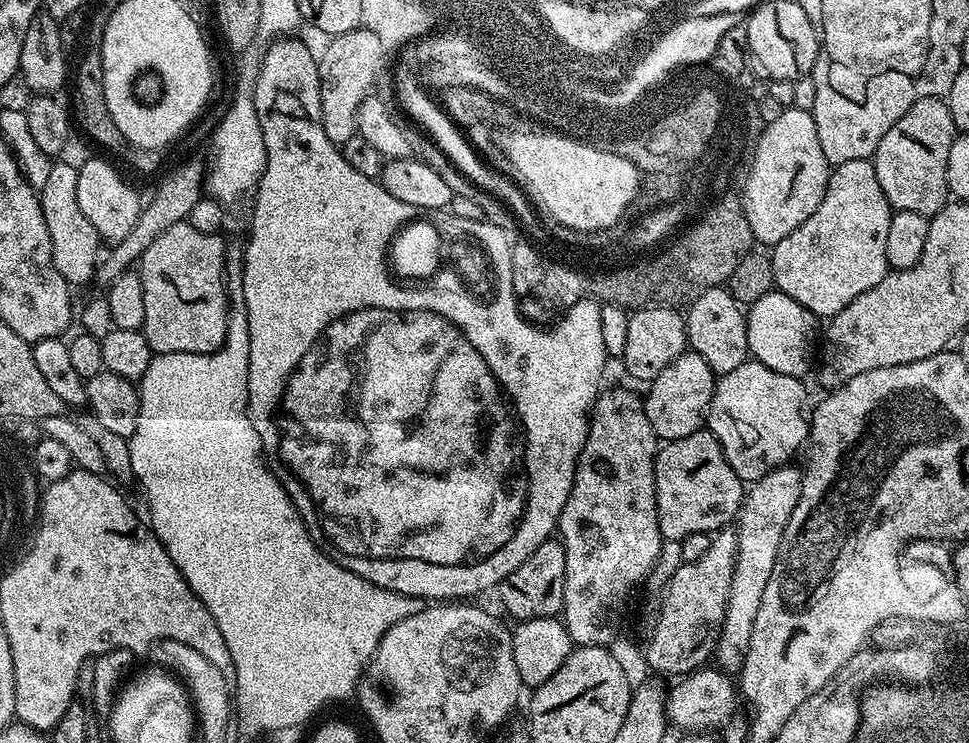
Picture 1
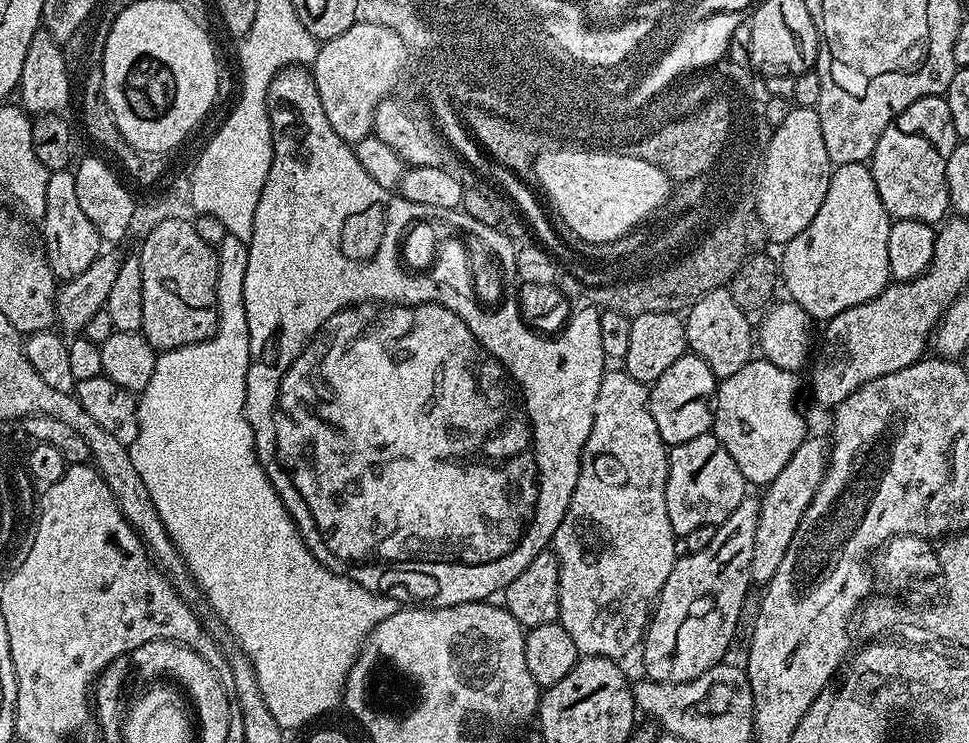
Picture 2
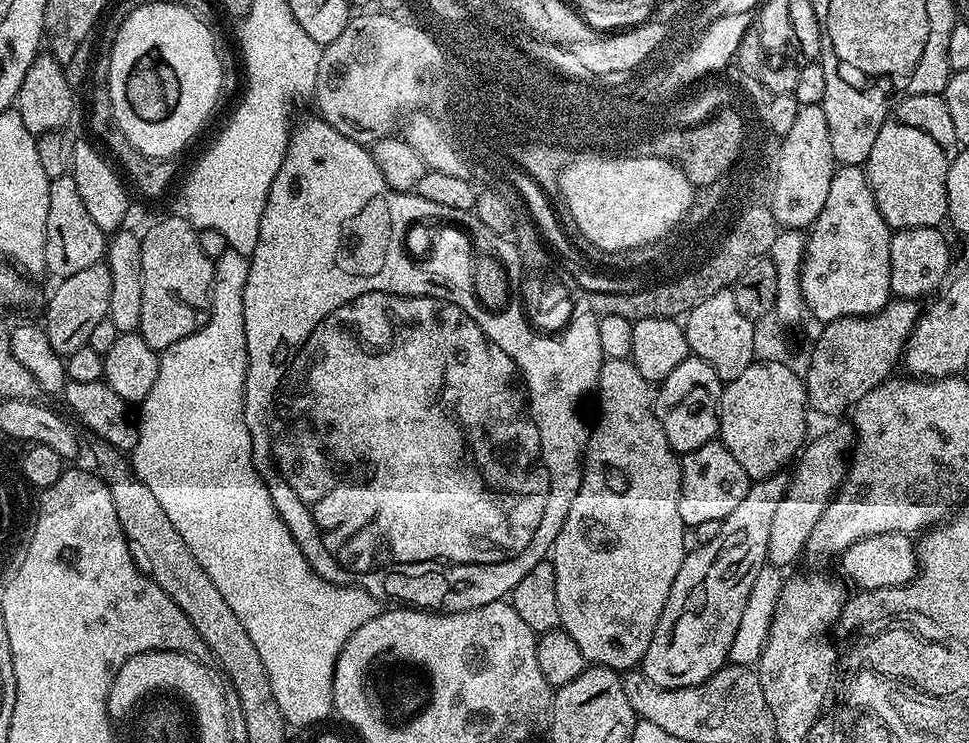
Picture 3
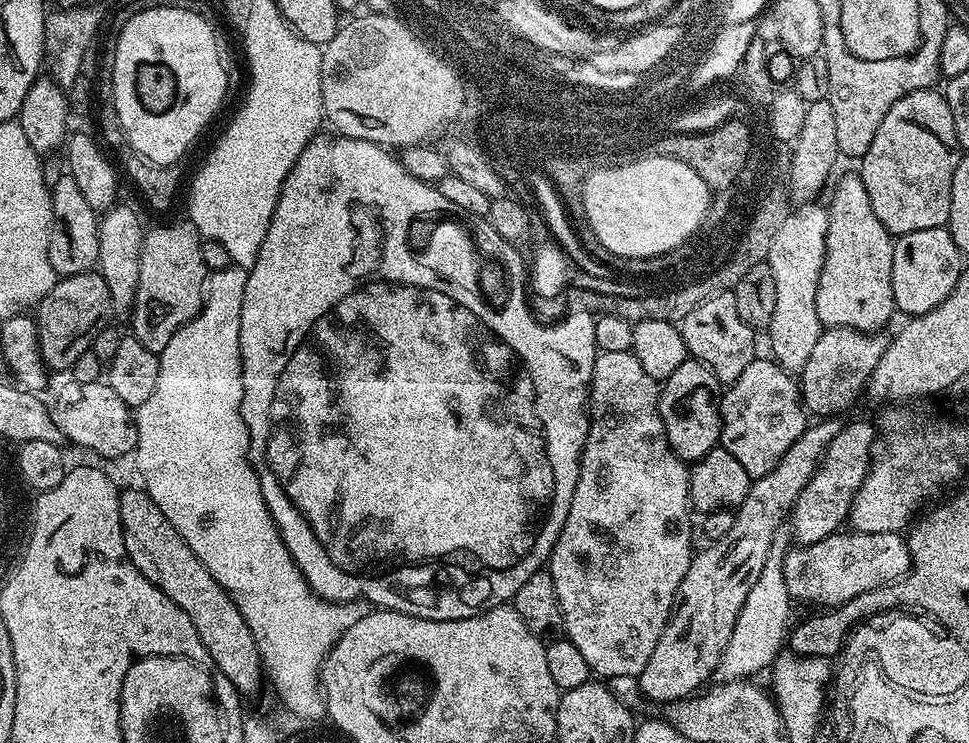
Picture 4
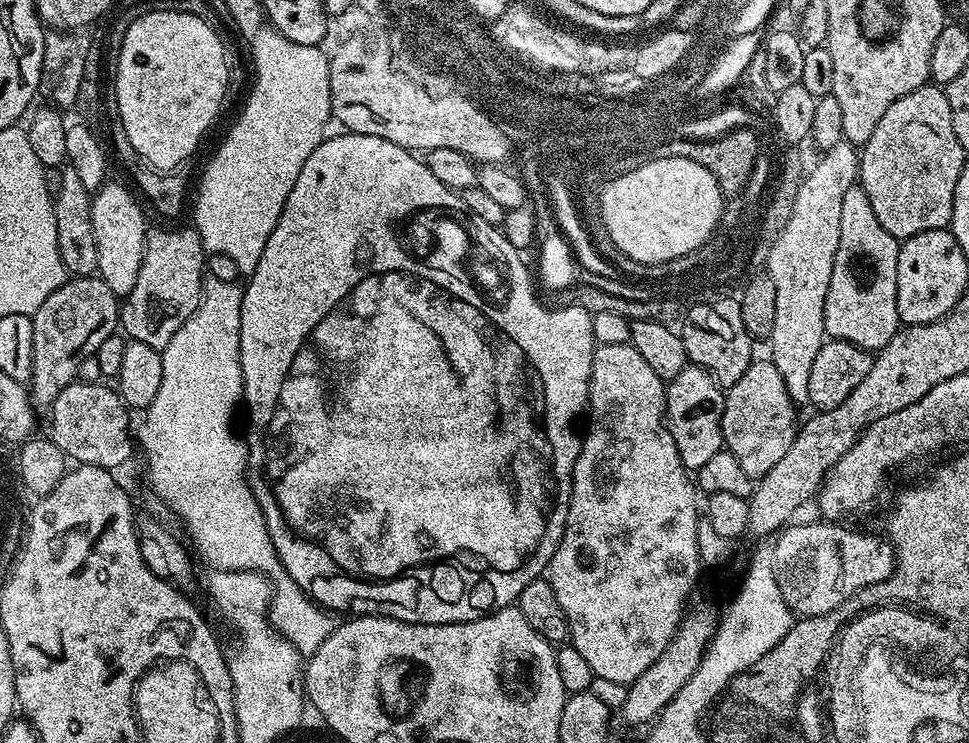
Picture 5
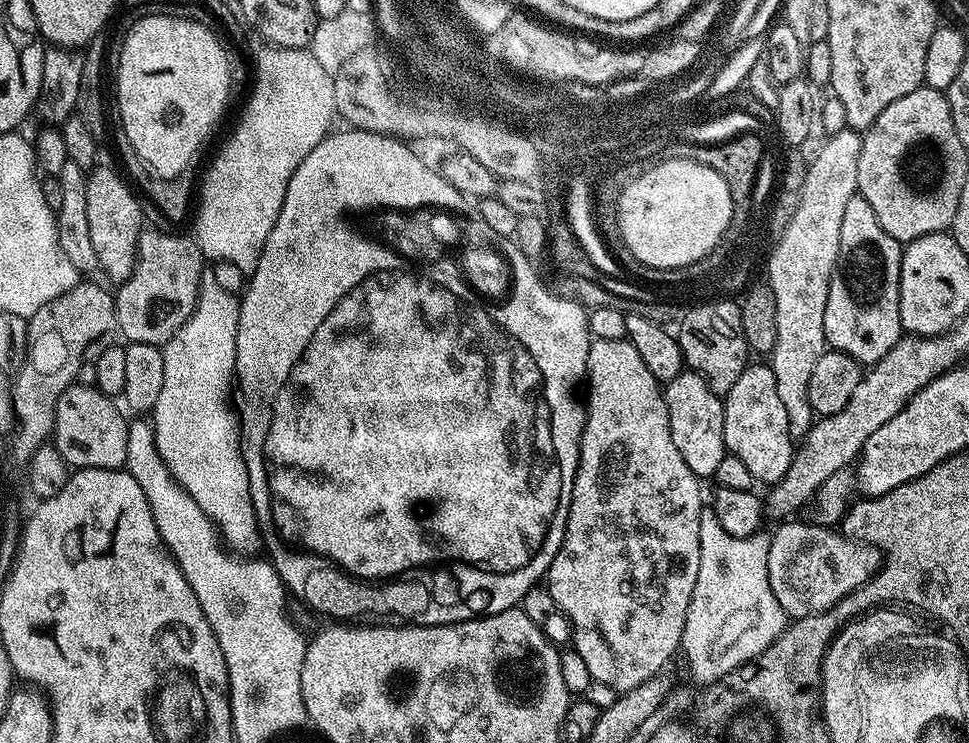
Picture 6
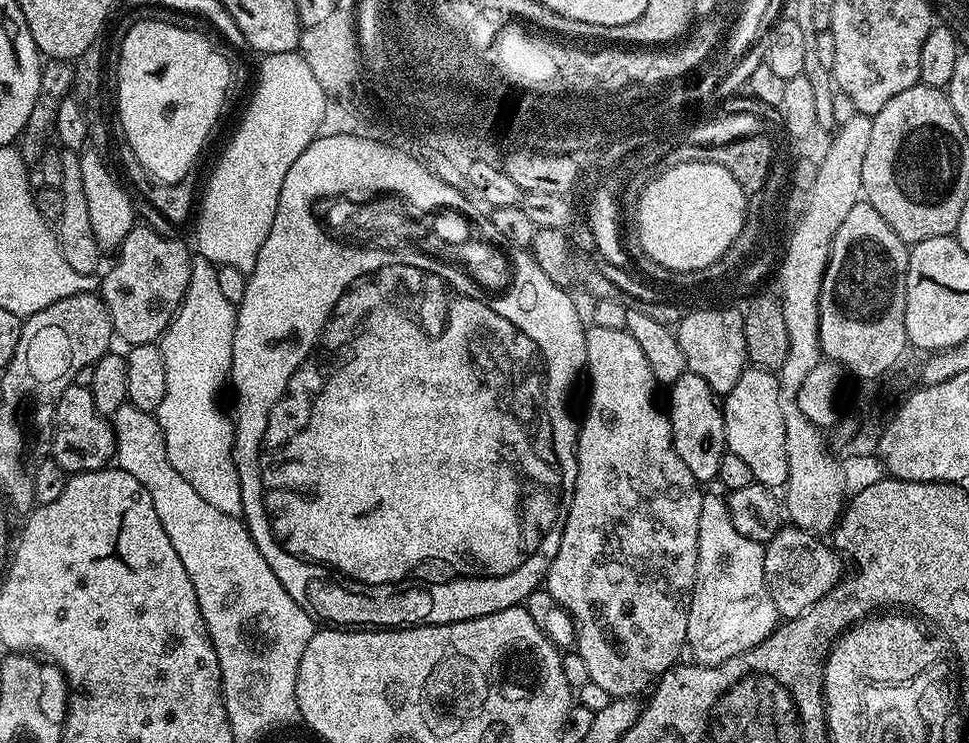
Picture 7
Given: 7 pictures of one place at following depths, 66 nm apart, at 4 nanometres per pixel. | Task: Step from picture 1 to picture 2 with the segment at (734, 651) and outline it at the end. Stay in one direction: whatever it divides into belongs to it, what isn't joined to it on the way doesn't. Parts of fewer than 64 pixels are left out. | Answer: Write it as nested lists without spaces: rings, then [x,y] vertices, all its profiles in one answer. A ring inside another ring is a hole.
[[[809,435],[794,450],[794,458],[782,466],[782,474],[766,485],[764,496],[759,497],[760,513],[758,514],[757,537],[754,538],[754,558],[752,559],[752,579],[760,586],[767,585],[768,579],[778,570],[778,562],[786,554],[786,546],[790,546],[790,538],[794,538],[794,530],[798,530],[798,522],[802,522],[802,514],[806,514],[806,506],[814,498],[818,486],[824,481],[824,471],[828,469],[830,444],[820,436]]]

